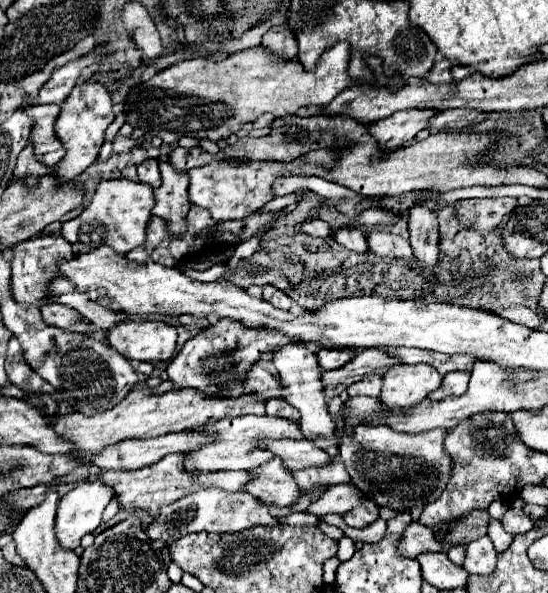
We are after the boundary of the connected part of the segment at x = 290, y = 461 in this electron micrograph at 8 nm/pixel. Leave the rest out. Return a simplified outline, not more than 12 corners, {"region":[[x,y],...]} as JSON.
{"region":[[312,441],[260,443],[290,471],[328,467],[334,457]]}

